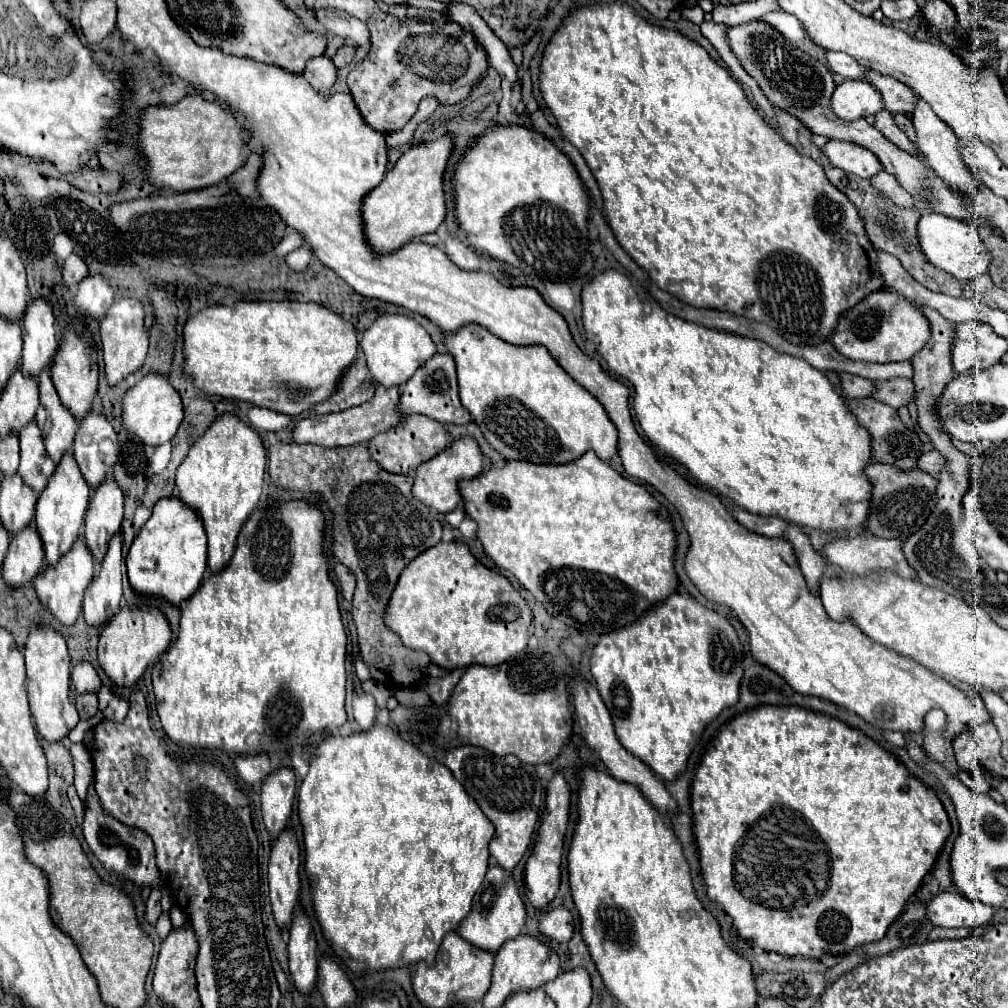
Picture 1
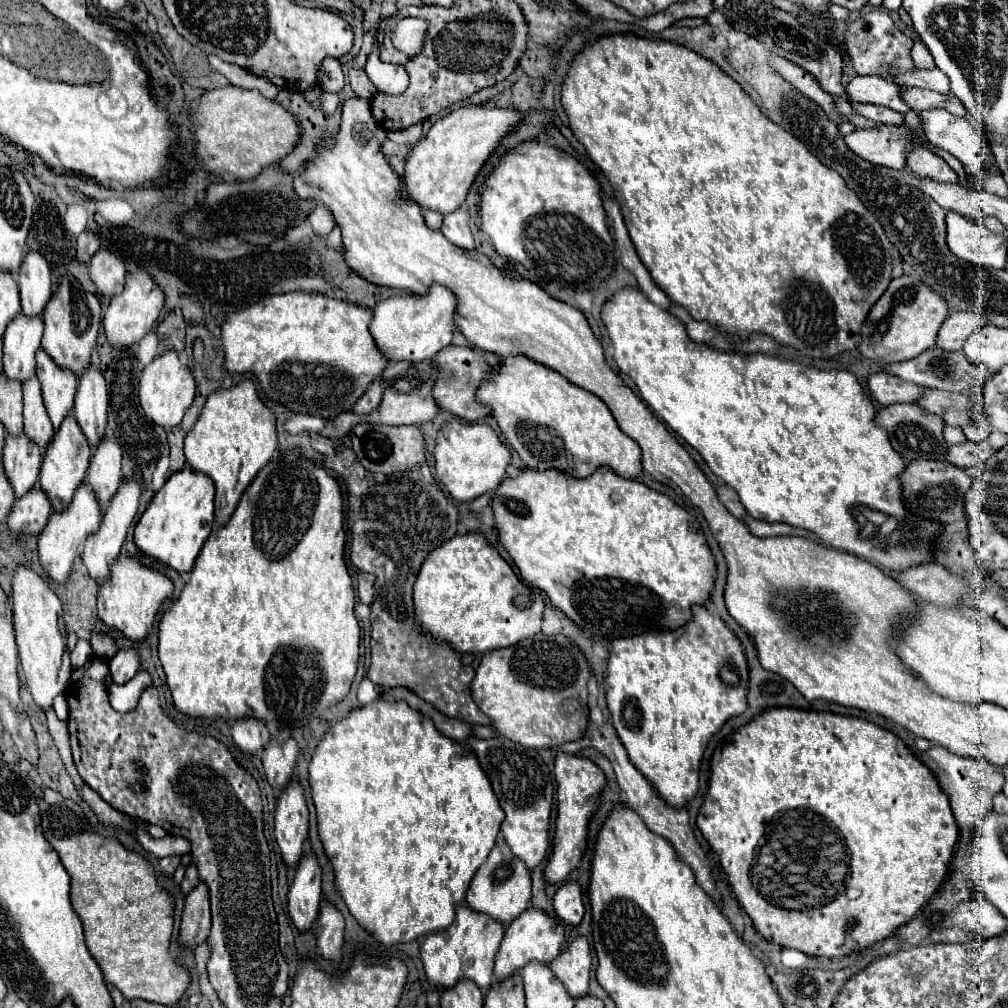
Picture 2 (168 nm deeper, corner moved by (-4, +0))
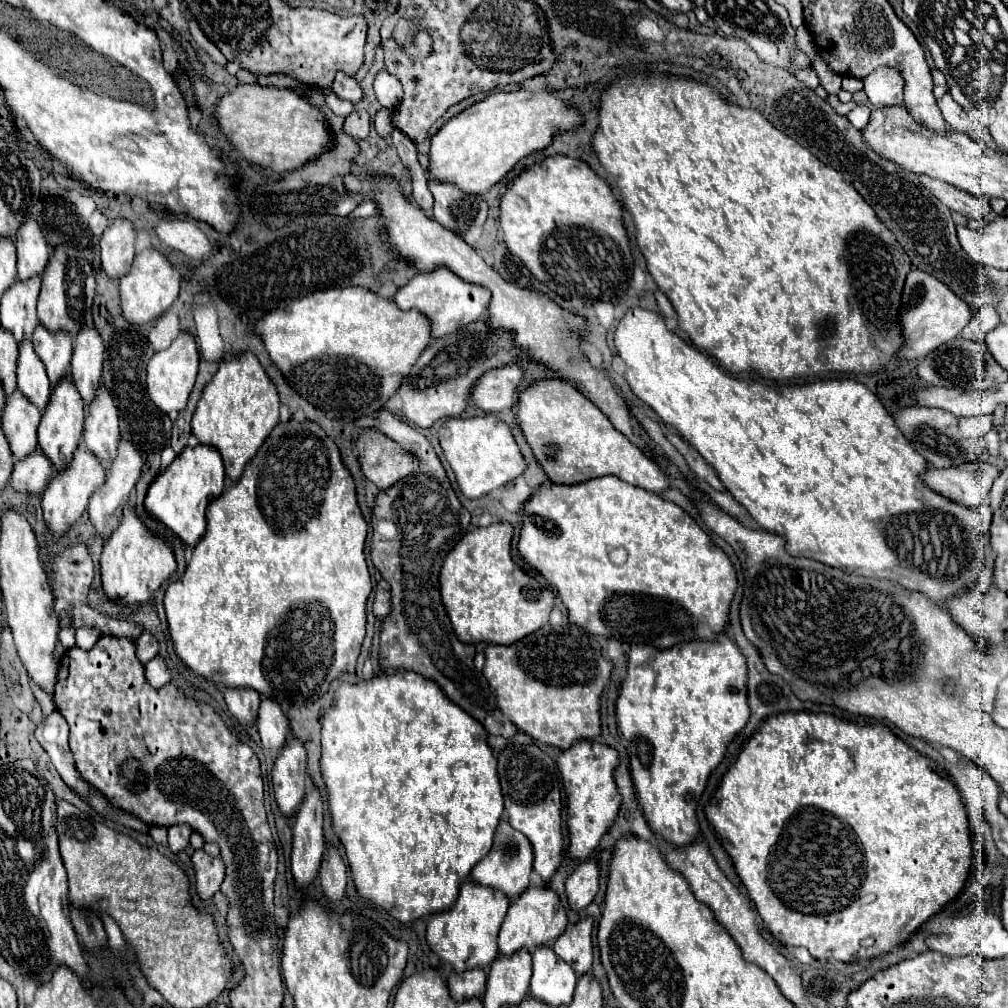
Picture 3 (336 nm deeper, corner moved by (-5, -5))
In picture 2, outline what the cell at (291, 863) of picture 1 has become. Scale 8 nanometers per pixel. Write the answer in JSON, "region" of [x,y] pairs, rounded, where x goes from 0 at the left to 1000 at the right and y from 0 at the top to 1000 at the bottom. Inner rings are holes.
{"region":[[[289,776],[279,786],[273,804],[273,831],[279,843],[281,857],[287,863],[293,863],[297,853],[301,851],[305,821],[307,821],[307,806],[301,784],[295,776]]]}

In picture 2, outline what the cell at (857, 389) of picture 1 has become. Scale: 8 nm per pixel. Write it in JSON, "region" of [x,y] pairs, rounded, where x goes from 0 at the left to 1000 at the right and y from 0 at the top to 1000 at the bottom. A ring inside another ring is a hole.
{"region":[[[878,369],[864,371],[860,375],[860,385],[864,395],[874,403],[888,401],[888,399],[908,399],[912,395],[912,389],[916,389],[916,383],[896,379],[890,373]]]}

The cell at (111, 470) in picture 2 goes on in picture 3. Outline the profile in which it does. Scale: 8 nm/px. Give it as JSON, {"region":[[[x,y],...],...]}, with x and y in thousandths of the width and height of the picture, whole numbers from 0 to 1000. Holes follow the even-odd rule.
{"region":[[[99,380],[95,394],[87,402],[81,436],[87,441],[87,445],[103,459],[103,463],[107,463],[113,457],[115,441],[119,436],[117,406],[103,380]]]}

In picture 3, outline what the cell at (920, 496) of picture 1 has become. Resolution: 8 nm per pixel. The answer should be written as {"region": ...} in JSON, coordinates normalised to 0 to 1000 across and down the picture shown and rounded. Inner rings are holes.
{"region":[[[956,459],[940,465],[921,465],[917,479],[937,493],[964,505],[980,499],[980,491],[992,465],[984,459]]]}

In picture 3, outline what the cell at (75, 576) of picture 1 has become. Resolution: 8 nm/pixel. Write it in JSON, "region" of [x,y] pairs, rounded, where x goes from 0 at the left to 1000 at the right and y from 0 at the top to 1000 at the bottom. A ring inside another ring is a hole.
{"region":[[[83,439],[77,441],[79,445],[73,447],[73,453],[71,457],[63,463],[63,467],[56,469],[46,485],[44,485],[44,493],[42,493],[42,505],[44,505],[44,515],[48,519],[48,525],[52,529],[52,535],[54,537],[60,537],[63,527],[81,513],[81,509],[85,507],[87,503],[87,497],[89,497],[89,491],[93,489],[95,483],[99,483],[103,479],[103,473],[105,473],[105,467],[99,459],[99,455],[95,455],[87,443]]]}

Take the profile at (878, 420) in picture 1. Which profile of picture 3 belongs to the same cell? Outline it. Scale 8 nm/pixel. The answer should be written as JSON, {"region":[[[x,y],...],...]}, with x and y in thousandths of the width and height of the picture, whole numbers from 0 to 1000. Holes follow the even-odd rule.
{"region":[[[899,404],[893,406],[889,412],[889,422],[897,432],[901,432],[901,438],[907,439],[907,445],[917,451],[925,463],[944,463],[944,461],[954,461],[954,459],[964,459],[964,457],[980,457],[980,445],[976,436],[958,436],[952,432],[950,426],[950,414],[929,404]]]}

